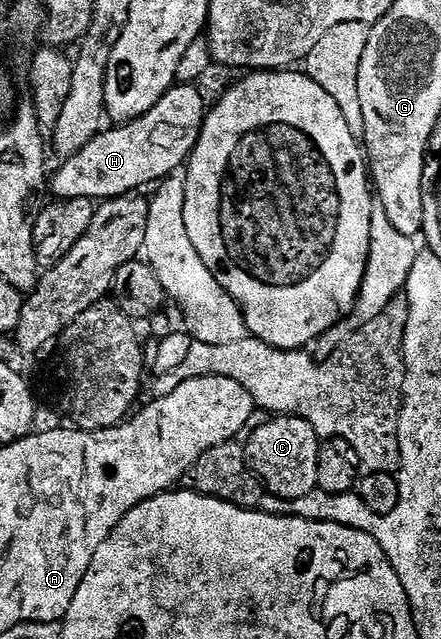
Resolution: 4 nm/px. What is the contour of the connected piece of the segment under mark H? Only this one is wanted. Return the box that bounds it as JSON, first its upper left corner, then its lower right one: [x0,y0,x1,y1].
[49,84,207,201]

